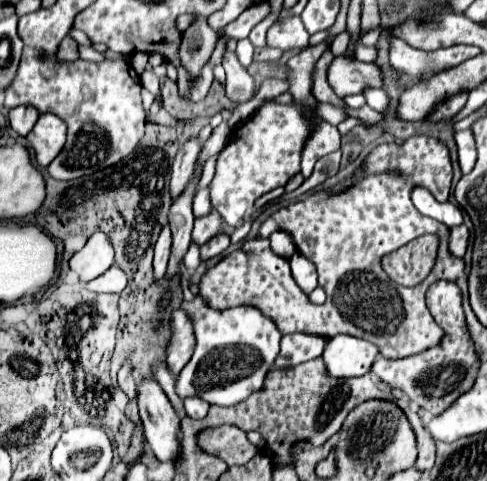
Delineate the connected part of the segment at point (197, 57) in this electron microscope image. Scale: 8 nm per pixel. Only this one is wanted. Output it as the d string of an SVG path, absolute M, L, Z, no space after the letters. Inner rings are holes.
M196 16L196 22L184 32L180 58L190 74L198 74L200 68L208 62L218 34L208 26L206 18Z

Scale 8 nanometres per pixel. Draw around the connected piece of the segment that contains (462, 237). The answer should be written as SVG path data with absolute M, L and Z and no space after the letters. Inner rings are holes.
M464 224L460 226L452 226L450 228L450 240L448 240L448 250L452 252L452 256L458 256L462 258L464 252L466 252L466 246L468 246L468 228Z

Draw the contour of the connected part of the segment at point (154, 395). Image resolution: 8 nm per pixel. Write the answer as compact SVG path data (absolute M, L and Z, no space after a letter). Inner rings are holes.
M140 378L138 410L152 452L160 462L174 464L180 452L180 418L156 380Z

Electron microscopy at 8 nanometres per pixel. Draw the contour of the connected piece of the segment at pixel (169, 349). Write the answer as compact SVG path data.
M180 308L172 312L170 330L172 330L172 336L170 336L170 346L166 346L166 364L168 364L170 372L174 376L178 376L178 372L190 360L192 348L196 344L194 332L192 332L192 322Z

